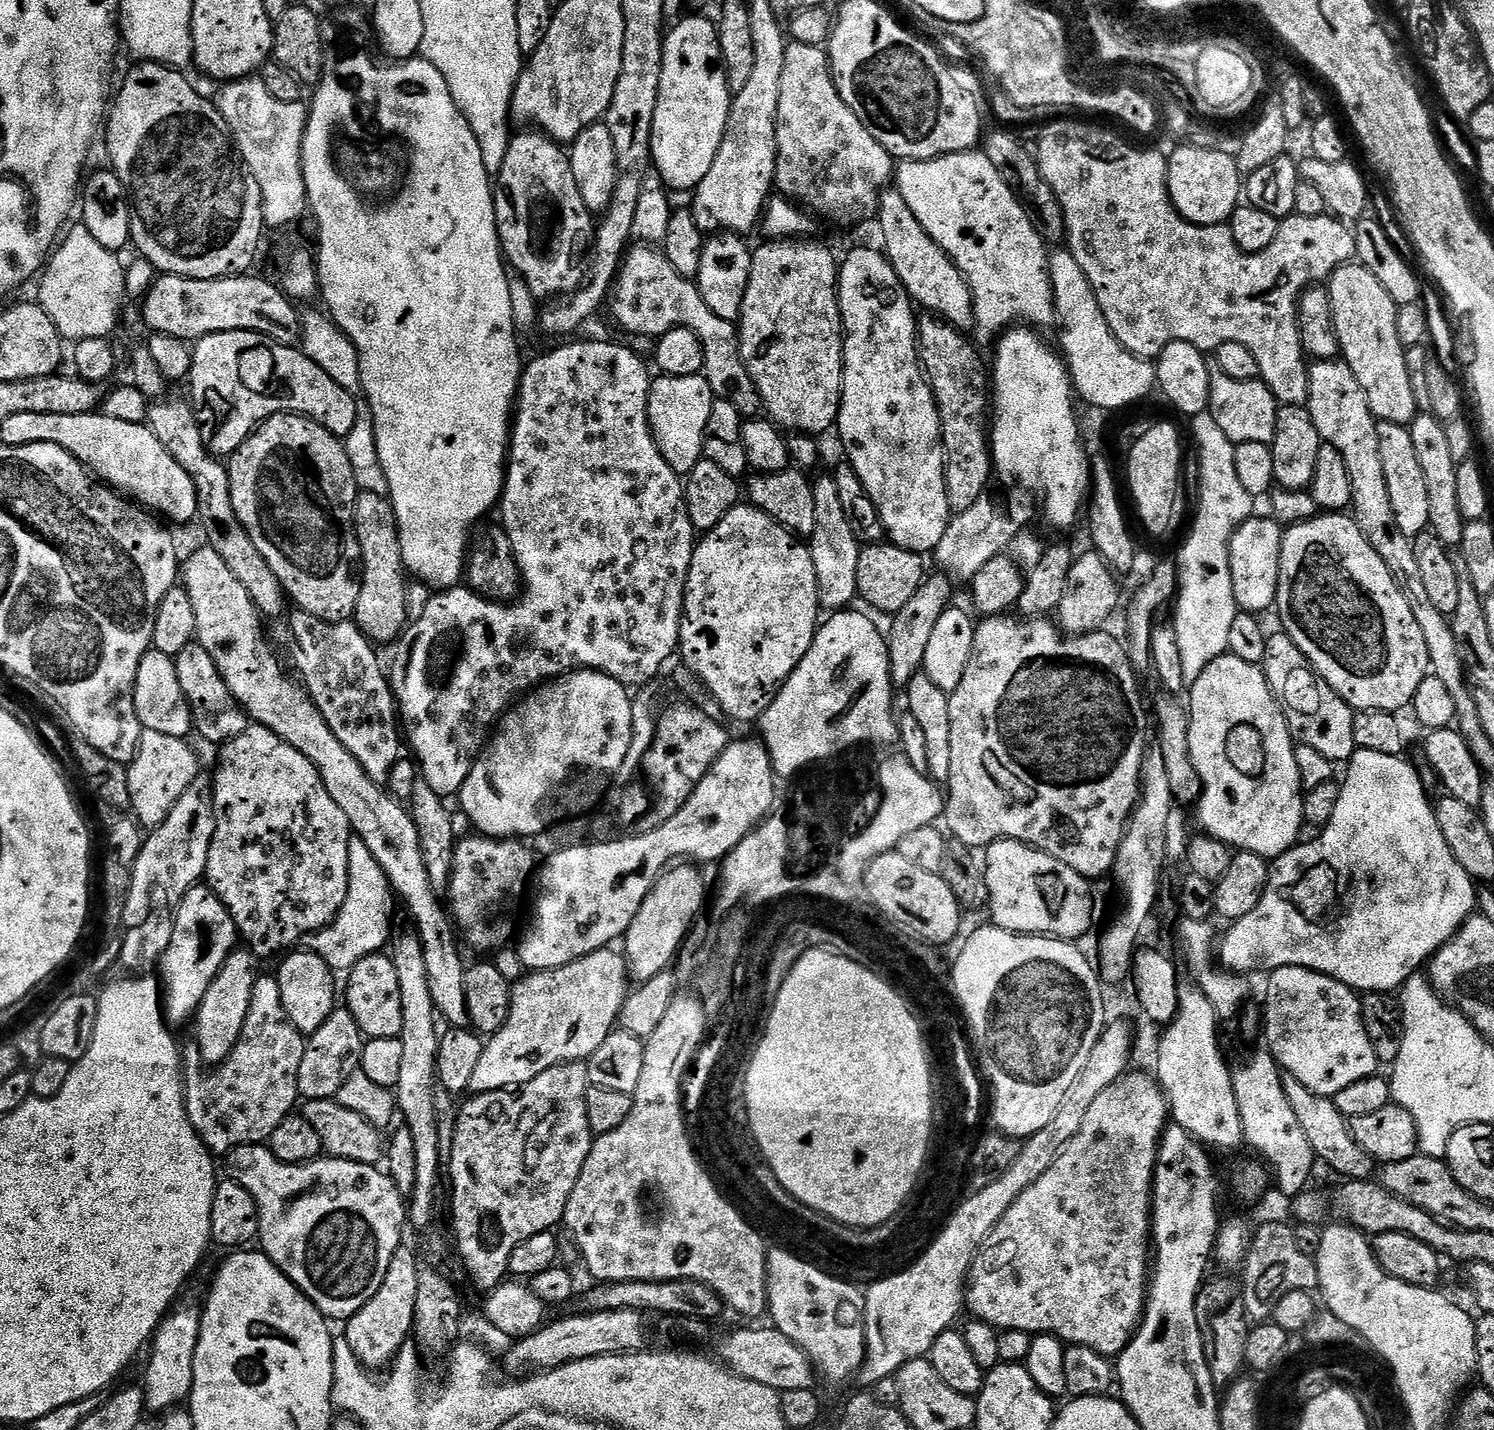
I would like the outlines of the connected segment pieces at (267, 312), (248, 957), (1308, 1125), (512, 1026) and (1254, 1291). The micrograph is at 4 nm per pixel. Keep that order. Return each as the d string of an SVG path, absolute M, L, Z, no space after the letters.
M253 274L223 276L221 280L195 280L185 276L161 275L153 280L152 289L143 297L144 320L148 323L148 332L170 334L189 342L200 340L215 332L260 332L277 340L280 344L295 345L300 339L301 313L296 312L297 305L289 300L275 283L259 280Z
M251 951L232 952L230 958L226 958L222 970L218 970L214 982L210 982L210 990L206 990L206 998L202 998L198 1006L194 1017L196 1044L200 1047L201 1058L211 1066L223 1064L234 1046L238 1046L238 1038L242 1038L242 1026L246 1026L246 1014L250 1014L250 1002L258 979L256 964L257 957Z
M1287 1074L1282 1075L1282 1086L1286 1090L1286 1099L1290 1101L1290 1107L1294 1109L1294 1114L1298 1117L1303 1132L1306 1133L1306 1139L1314 1150L1317 1161L1321 1165L1325 1164L1326 1167L1333 1168L1338 1175L1344 1176L1340 1178L1345 1181L1372 1180L1374 1159L1354 1140L1349 1121L1336 1109L1335 1099L1306 1090L1306 1086L1298 1082L1298 1078Z
M611 947L600 948L588 956L578 958L561 968L547 968L544 972L533 971L512 987L510 1014L505 1026L493 1033L484 1045L477 1068L470 1077L468 1092L499 1092L514 1090L528 1084L540 1074L559 1064L587 1061L589 1056L606 1042L608 1033L617 1027L620 1011L630 991L628 961Z
M1272 1220L1269 1224L1257 1227L1252 1233L1252 1244L1242 1265L1242 1299L1244 1312L1252 1322L1268 1322L1276 1303L1286 1294L1312 1292L1320 1283L1316 1273L1316 1261L1298 1250L1296 1229L1290 1223L1279 1224Z

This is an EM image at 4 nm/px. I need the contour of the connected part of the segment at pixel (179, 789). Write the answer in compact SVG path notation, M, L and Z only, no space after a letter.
M154 730L140 733L140 748L132 763L127 765L130 778L130 812L141 829L151 830L162 826L174 810L178 798L186 794L190 782L201 775L200 760L187 739L170 738L170 734L157 734Z

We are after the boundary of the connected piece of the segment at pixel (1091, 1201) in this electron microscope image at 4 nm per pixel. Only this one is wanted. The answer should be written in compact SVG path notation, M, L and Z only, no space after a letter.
M1129 1071L1120 1077L1090 1105L1085 1120L1082 1121L1082 1130L1066 1142L1066 1146L1058 1154L1056 1161L1016 1199L1014 1206L1002 1214L1002 1218L994 1226L994 1230L976 1253L972 1269L968 1271L966 1285L966 1308L972 1311L971 1315L977 1320L985 1320L998 1330L1013 1328L1033 1334L1057 1336L1065 1345L1081 1344L1090 1346L1090 1350L1098 1350L1098 1354L1109 1358L1119 1357L1133 1332L1140 1326L1140 1318L1144 1315L1144 1301L1148 1298L1150 1283L1150 1233L1152 1231L1152 1180L1156 1177L1156 1155L1160 1149L1160 1138L1170 1123L1168 1099L1157 1082L1155 1075L1144 1072Z

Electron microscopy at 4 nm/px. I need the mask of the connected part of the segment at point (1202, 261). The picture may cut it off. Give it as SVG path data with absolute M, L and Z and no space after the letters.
M1056 120L1048 124L1040 132L1040 141L1034 147L1036 163L1040 166L1042 178L1054 190L1058 202L1062 206L1064 215L1064 234L1066 237L1066 248L1074 254L1074 262L1082 266L1082 274L1086 274L1086 282L1094 290L1094 298L1098 298L1098 306L1102 306L1102 314L1118 342L1130 354L1140 357L1141 360L1155 361L1160 351L1170 342L1181 340L1190 342L1190 346L1200 349L1205 354L1215 353L1218 346L1226 342L1242 342L1254 359L1258 361L1259 379L1264 381L1265 386L1272 391L1277 405L1302 404L1307 405L1310 394L1308 382L1309 361L1304 355L1304 347L1298 334L1298 322L1296 321L1296 304L1300 301L1300 295L1309 286L1319 285L1327 281L1335 268L1341 268L1349 263L1356 255L1356 233L1345 221L1331 215L1325 214L1318 218L1302 218L1295 214L1285 216L1280 220L1278 238L1266 246L1261 252L1245 253L1234 242L1234 234L1228 228L1227 223L1222 224L1192 224L1184 219L1180 212L1172 204L1168 193L1168 156L1160 152L1143 152L1124 140L1108 140L1108 132L1099 128L1096 124L1083 124L1080 120Z

